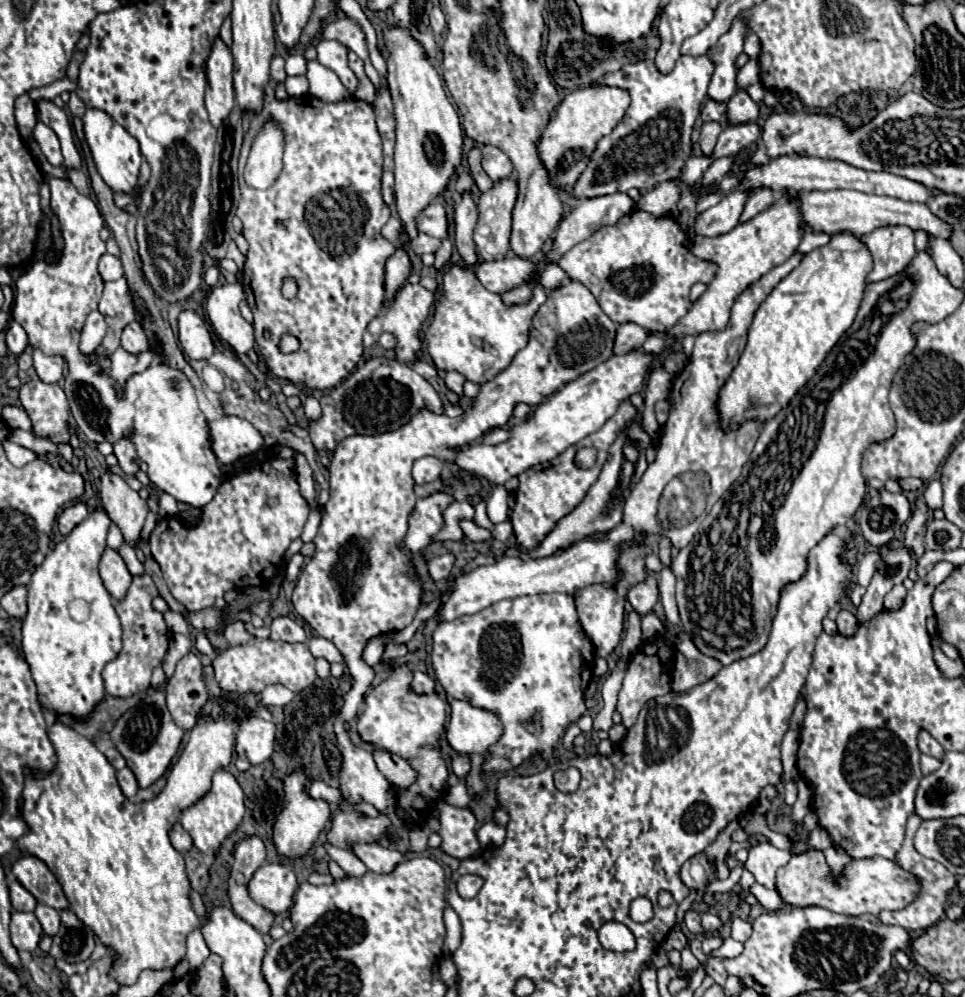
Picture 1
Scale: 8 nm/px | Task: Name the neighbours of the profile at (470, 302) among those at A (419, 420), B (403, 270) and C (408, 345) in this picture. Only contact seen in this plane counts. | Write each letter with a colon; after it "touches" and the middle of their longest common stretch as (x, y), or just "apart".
A: touches (520, 348)
B: apart
C: touches (425, 324)

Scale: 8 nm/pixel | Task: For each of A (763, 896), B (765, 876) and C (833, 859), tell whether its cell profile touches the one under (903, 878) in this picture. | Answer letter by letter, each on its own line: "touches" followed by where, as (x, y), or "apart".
A: touches (780, 896)
B: touches (779, 868)
C: touches (829, 869)

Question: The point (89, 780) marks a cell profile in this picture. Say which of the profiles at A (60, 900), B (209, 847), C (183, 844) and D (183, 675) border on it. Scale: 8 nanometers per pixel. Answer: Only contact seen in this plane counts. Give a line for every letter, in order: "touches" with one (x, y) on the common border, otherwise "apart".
A: touches (53, 874)
B: touches (203, 795)
C: touches (171, 841)
D: touches (197, 721)

